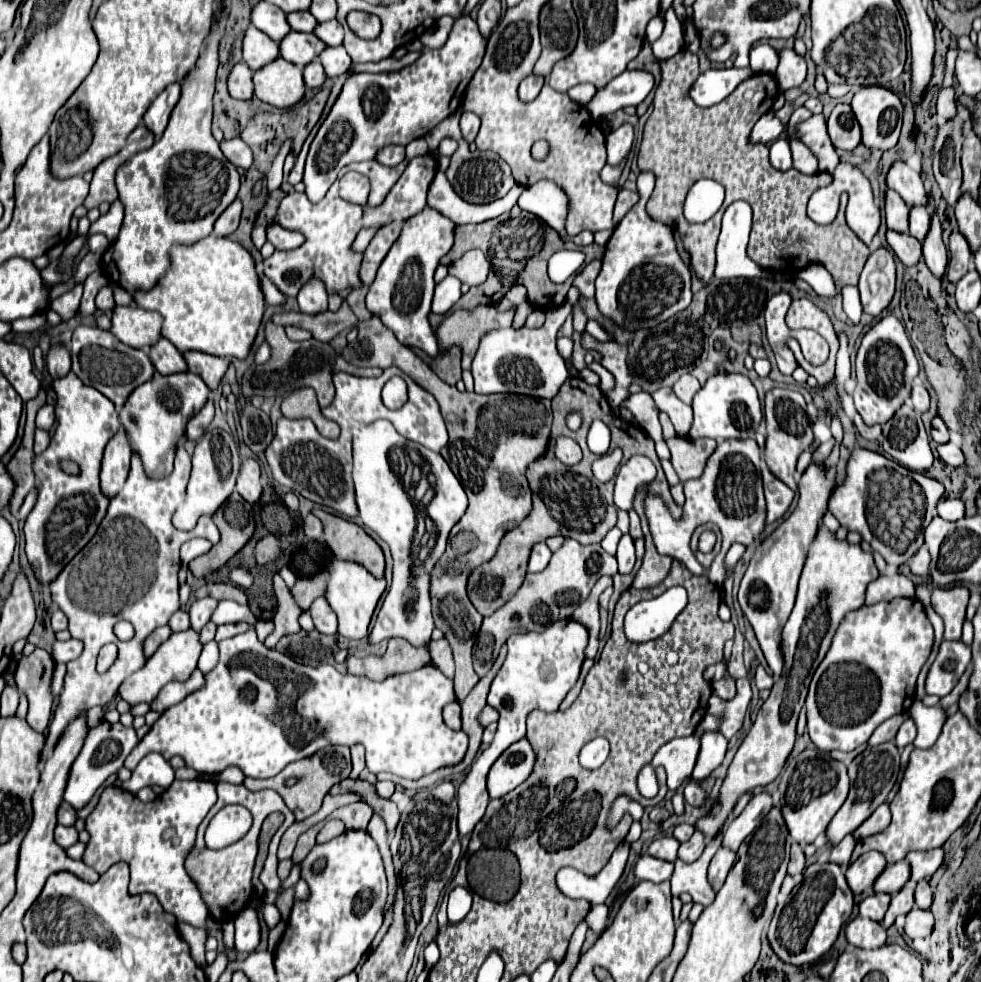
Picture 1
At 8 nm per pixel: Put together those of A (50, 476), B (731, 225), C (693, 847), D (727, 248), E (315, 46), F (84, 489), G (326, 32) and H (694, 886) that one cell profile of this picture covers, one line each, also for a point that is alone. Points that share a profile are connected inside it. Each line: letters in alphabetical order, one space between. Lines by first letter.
A F
B D
C
E
G
H

